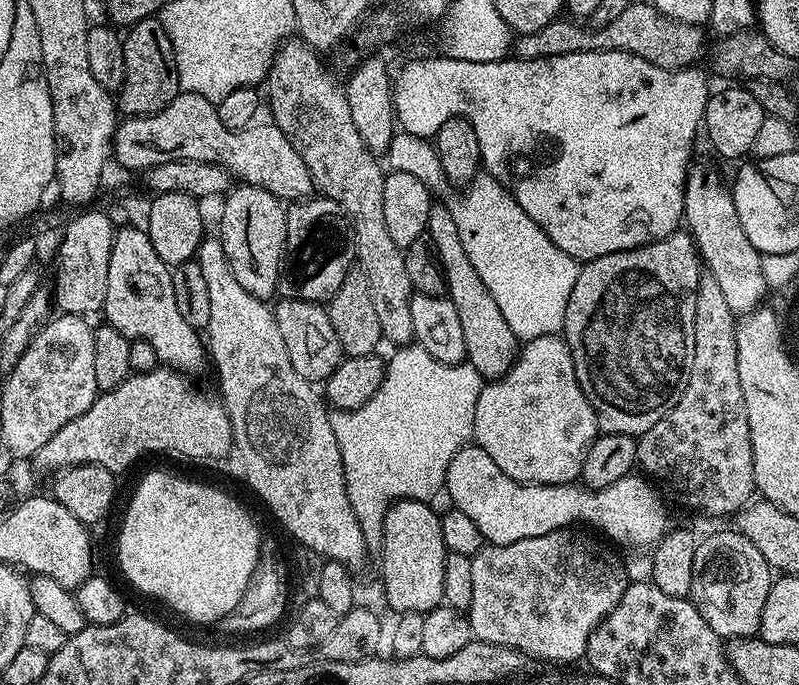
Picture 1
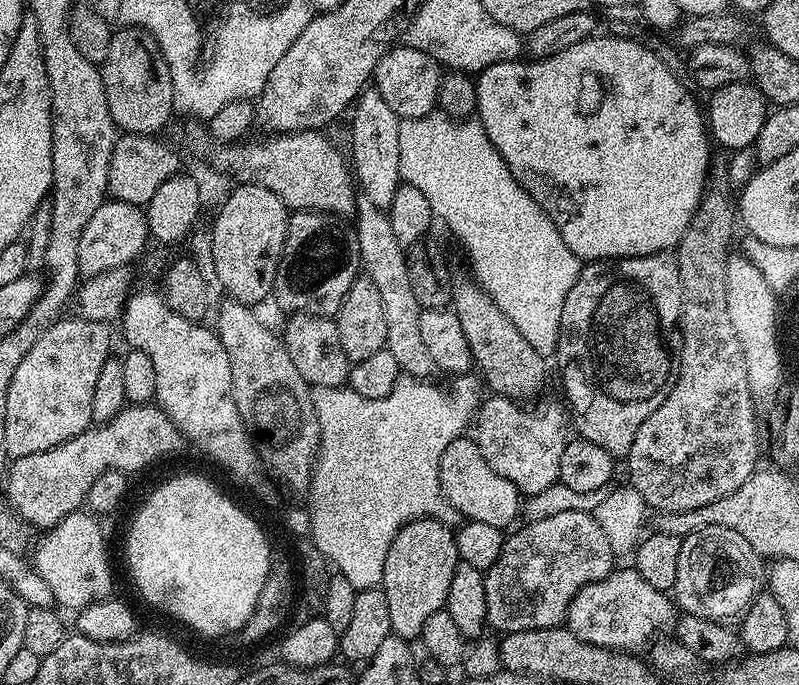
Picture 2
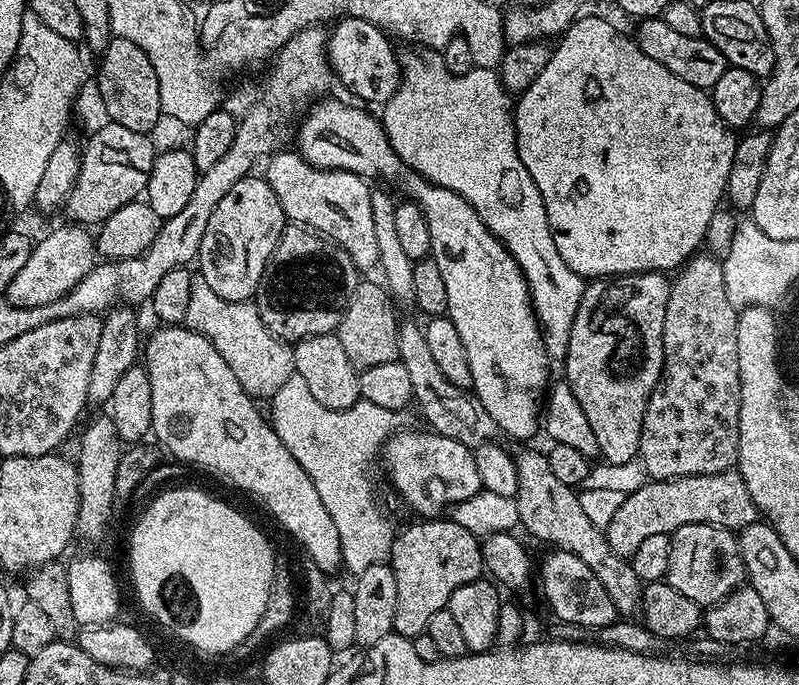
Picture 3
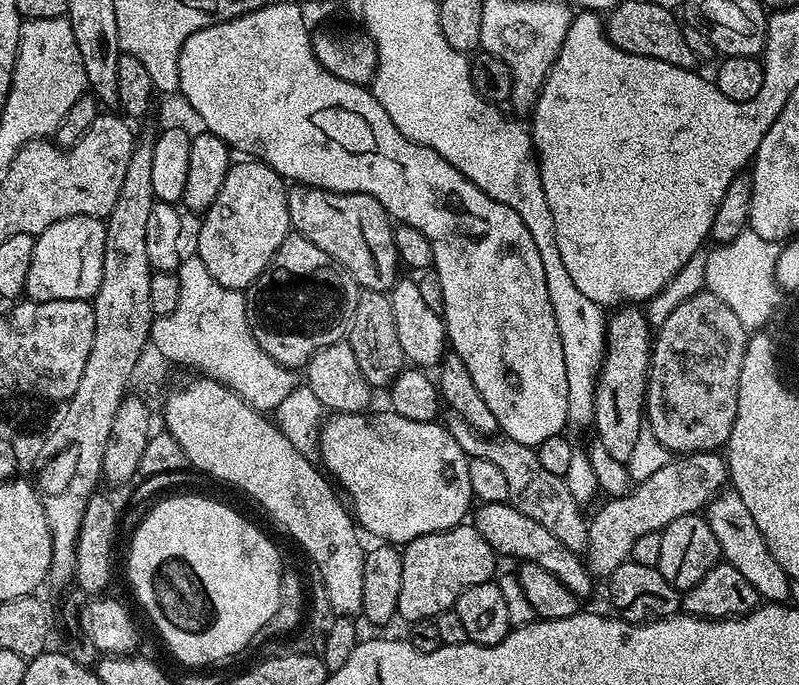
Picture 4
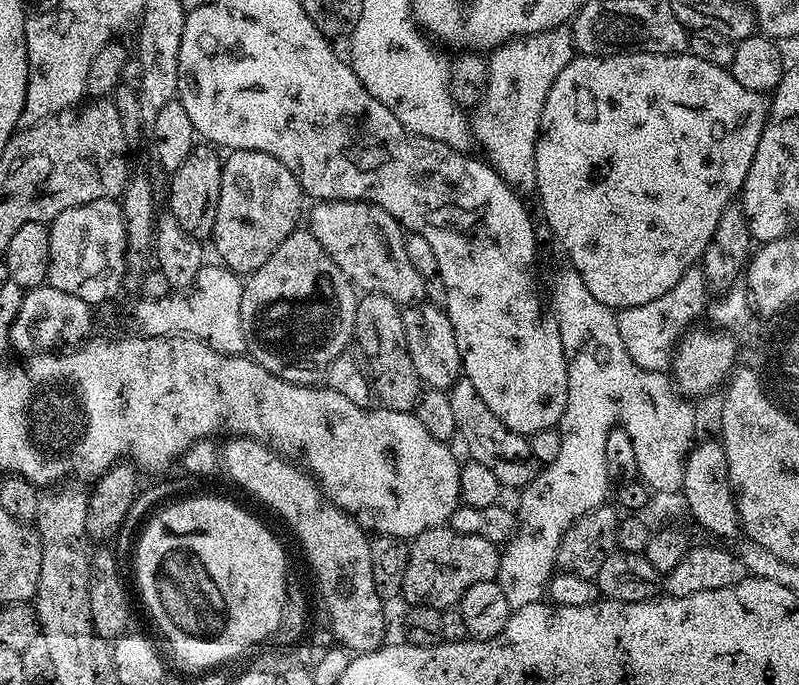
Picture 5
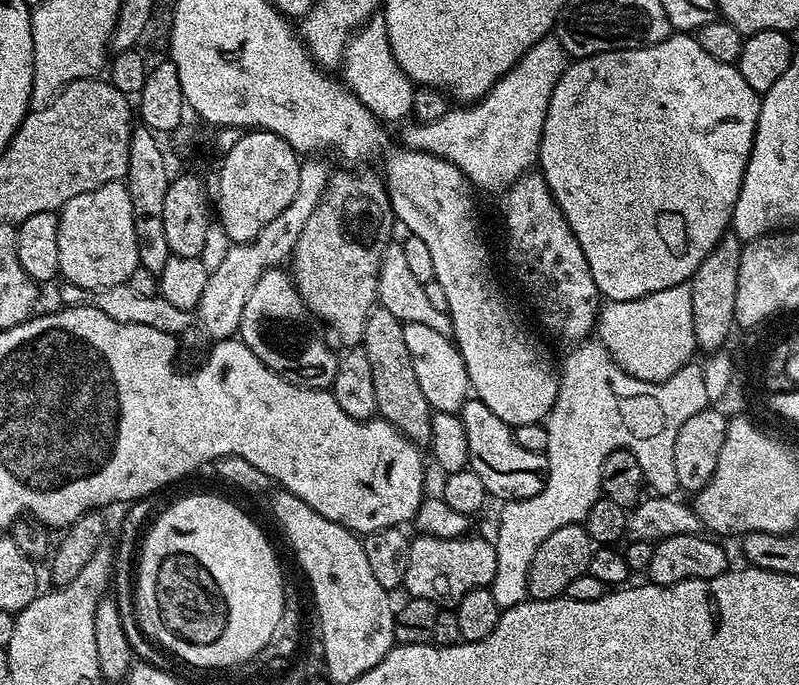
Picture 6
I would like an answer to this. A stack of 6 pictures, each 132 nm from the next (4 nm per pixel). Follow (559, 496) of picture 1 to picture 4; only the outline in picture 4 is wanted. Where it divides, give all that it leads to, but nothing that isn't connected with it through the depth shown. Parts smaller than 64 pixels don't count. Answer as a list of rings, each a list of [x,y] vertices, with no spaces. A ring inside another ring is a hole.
[[[391,410],[368,415],[364,412],[338,412],[329,415],[320,425],[319,463],[341,489],[344,487],[348,491],[347,499],[357,525],[365,533],[368,531],[377,536],[377,541],[403,546],[419,536],[450,530],[465,523],[467,516],[464,515],[474,504],[468,469],[470,457],[458,442],[454,442],[447,427],[440,422],[410,422],[410,418],[402,418]]]

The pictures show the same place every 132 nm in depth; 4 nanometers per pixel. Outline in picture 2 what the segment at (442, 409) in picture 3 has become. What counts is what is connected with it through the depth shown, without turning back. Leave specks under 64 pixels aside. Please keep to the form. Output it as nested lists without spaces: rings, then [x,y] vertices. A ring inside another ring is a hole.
[[[363,198],[357,199],[354,213],[355,220],[356,228],[354,224],[354,235],[356,237],[356,243],[360,246],[360,263],[363,271],[374,282],[374,286],[378,286],[378,294],[382,298],[382,315],[386,317],[386,342],[384,343],[384,347],[390,350],[390,354],[394,354],[401,373],[417,378],[431,377],[431,372],[435,373],[437,367],[434,358],[430,358],[430,354],[426,350],[426,345],[422,342],[420,323],[418,323],[422,309],[418,298],[414,298],[414,289],[410,287],[406,250],[394,238],[394,229],[390,227],[387,211],[378,206],[374,206],[374,202]]]

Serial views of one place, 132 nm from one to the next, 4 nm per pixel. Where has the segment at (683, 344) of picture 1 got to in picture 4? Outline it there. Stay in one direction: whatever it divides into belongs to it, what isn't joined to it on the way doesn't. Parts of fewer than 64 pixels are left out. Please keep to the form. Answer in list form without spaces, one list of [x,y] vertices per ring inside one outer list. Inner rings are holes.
[[[636,306],[617,307],[606,323],[608,338],[604,346],[604,363],[596,377],[592,424],[596,428],[595,439],[606,446],[606,454],[628,464],[646,420],[650,325],[647,315]]]

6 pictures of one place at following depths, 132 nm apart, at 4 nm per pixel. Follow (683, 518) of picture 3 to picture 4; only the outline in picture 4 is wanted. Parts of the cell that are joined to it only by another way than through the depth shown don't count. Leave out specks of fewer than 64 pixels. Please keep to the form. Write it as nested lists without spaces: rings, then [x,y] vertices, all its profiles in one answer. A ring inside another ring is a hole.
[[[719,451],[689,452],[669,459],[662,470],[637,483],[627,496],[605,499],[604,505],[587,521],[588,546],[586,563],[593,577],[606,578],[631,557],[634,542],[642,534],[660,532],[674,518],[700,514],[729,483],[727,459]]]

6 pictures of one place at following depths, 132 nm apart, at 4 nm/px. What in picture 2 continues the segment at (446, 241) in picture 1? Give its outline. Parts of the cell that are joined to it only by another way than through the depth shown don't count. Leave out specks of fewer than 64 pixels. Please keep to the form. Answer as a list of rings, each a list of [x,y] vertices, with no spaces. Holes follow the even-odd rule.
[[[453,275],[450,307],[466,334],[466,342],[470,342],[472,363],[489,393],[505,396],[508,400],[529,402],[543,390],[544,379],[548,376],[545,357],[540,356],[538,350],[522,338],[522,334],[518,334],[514,322],[502,314],[502,310],[492,301],[492,295],[485,292],[471,275]]]

